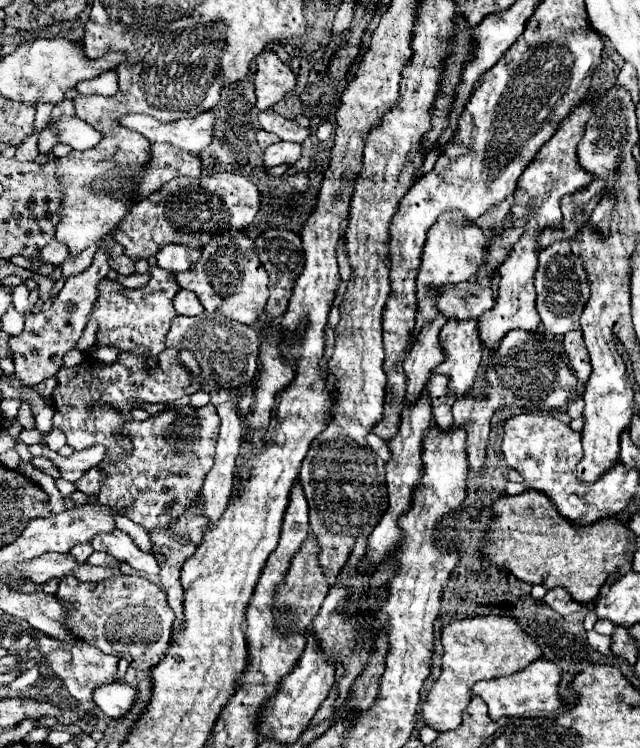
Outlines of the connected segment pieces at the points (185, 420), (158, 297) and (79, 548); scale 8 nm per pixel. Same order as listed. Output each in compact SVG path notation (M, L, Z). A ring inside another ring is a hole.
M210 404L204 408L172 406L144 422L128 422L126 430L134 442L134 450L118 464L102 462L100 468L108 478L102 482L98 502L122 510L146 530L174 522L196 498L204 484L204 476L214 464L218 428L220 418Z
M158 266L150 268L152 278L146 284L146 288L140 290L128 290L116 280L102 280L98 284L100 298L96 302L96 308L92 312L92 318L100 324L98 330L98 346L116 346L120 352L136 352L150 360L150 366L154 366L156 356L164 350L164 336L170 328L172 318L176 316L174 310L174 296L180 290L176 284L176 278L172 272L162 270Z
M76 544L76 546L70 550L70 554L76 556L76 562L78 562L78 564L84 564L86 558L88 558L92 552L94 552L94 548L92 548L90 544Z

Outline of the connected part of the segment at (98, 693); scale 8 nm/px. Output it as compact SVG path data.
M126 682L104 684L94 690L94 702L106 716L114 720L124 718L132 710L136 698L138 698L138 692Z

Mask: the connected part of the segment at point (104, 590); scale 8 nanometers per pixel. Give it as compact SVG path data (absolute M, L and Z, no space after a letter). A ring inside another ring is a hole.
M118 574L94 583L67 576L61 580L56 596L72 604L66 624L88 644L100 648L106 654L126 660L146 656L150 670L168 650L174 612L166 602L166 592L142 576Z

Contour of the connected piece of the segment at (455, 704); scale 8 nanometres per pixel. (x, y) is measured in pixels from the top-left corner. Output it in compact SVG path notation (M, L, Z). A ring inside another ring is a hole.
M476 616L450 622L442 630L442 646L442 674L430 688L422 706L424 724L436 732L454 730L460 726L462 712L470 704L470 688L476 682L510 676L542 656L542 650L534 638L528 636L512 618L502 616Z

